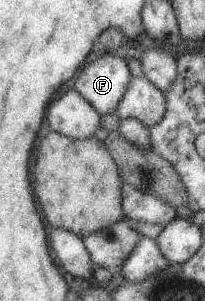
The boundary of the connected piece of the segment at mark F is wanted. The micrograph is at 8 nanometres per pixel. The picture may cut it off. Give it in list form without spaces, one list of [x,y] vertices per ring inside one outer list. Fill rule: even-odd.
[[[105,52],[81,67],[73,87],[97,113],[107,115],[117,109],[129,79],[131,73],[122,53]]]

